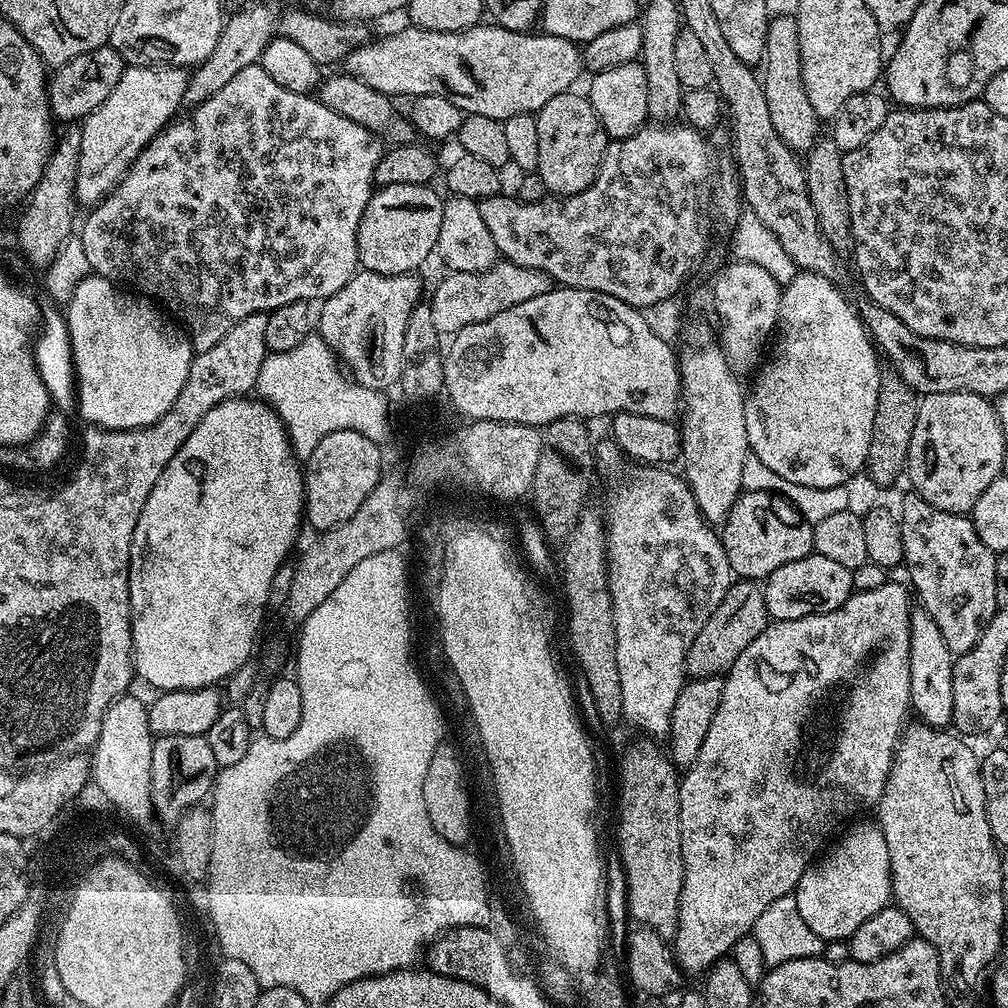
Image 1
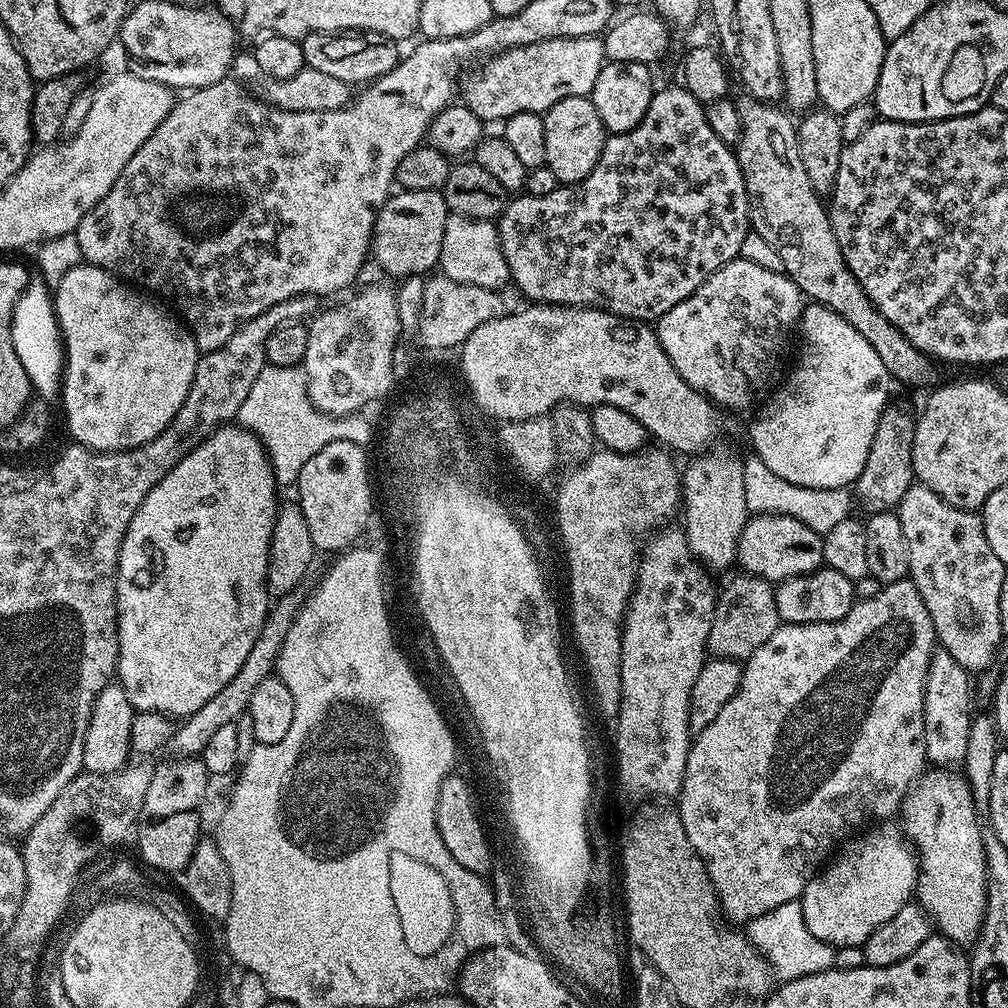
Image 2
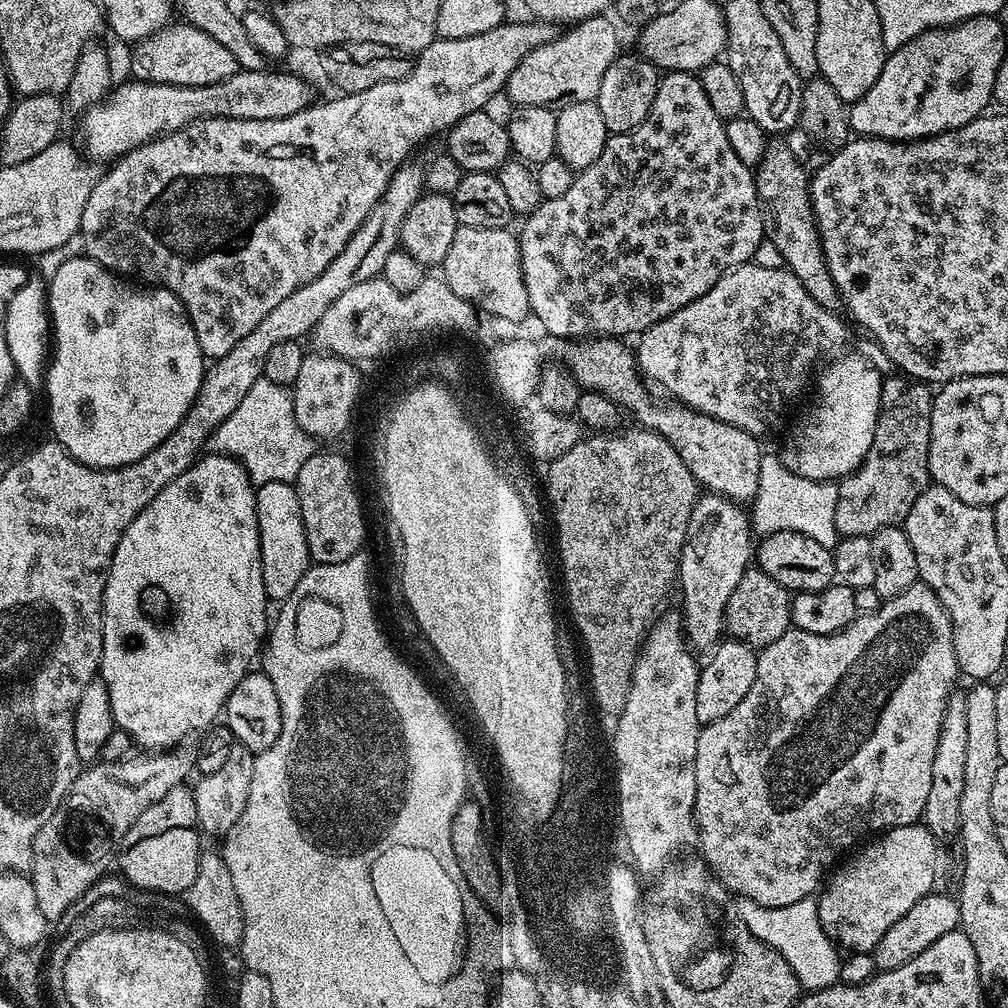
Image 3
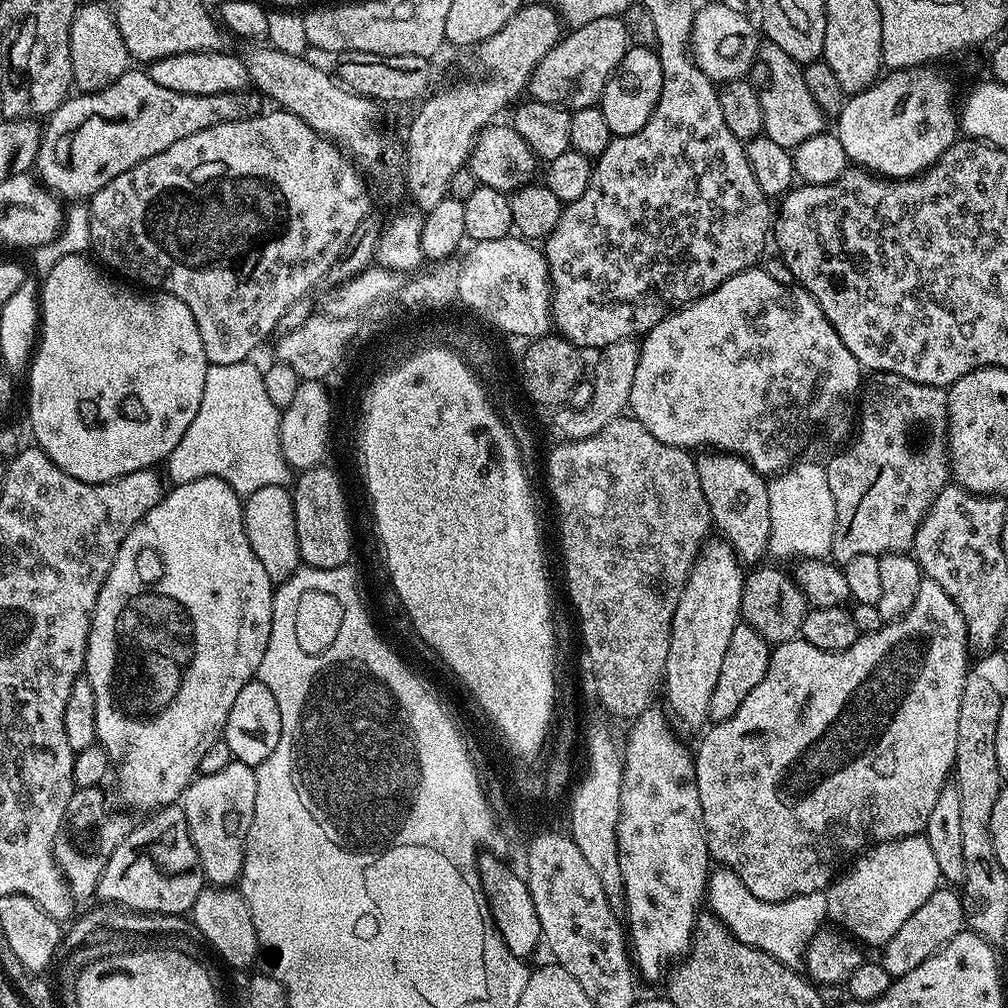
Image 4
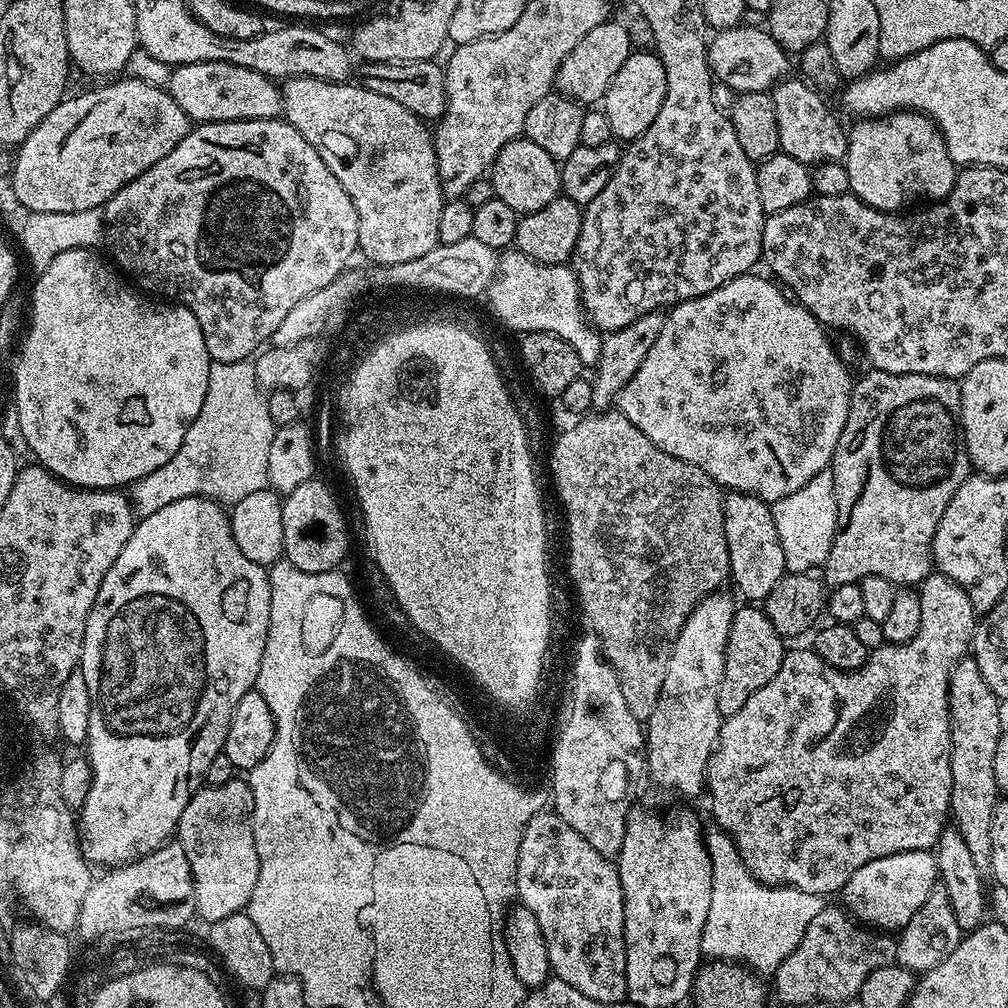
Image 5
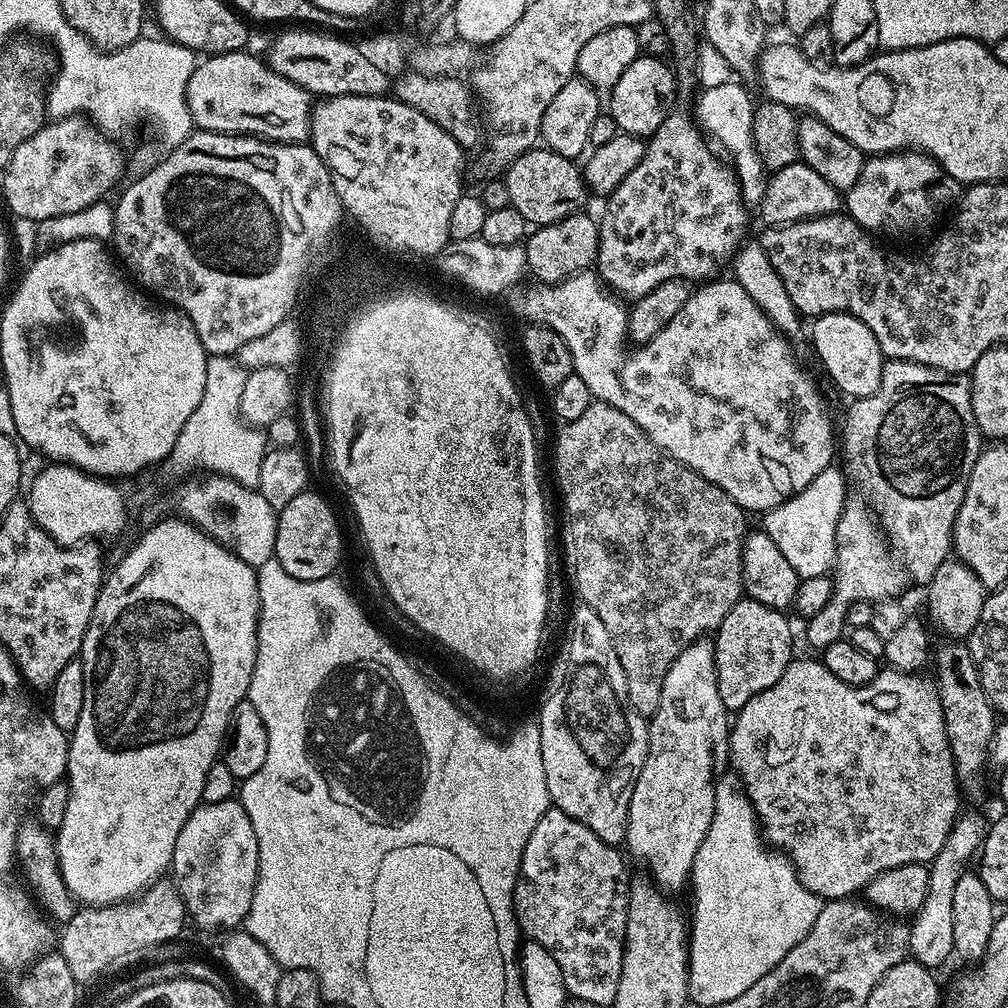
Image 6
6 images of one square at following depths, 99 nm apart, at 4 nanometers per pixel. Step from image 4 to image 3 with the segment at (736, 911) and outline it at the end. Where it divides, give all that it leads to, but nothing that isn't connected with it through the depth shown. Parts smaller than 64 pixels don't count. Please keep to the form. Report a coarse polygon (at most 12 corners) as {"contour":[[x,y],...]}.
{"contour":[[809,898],[777,908],[741,899],[754,938],[805,989],[839,981],[842,956]]}

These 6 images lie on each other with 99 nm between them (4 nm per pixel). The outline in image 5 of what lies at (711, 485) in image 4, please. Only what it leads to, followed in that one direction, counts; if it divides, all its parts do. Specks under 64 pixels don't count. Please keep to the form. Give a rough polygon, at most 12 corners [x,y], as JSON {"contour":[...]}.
{"contour":[[724,496],[730,580],[762,602],[786,574],[769,501]]}

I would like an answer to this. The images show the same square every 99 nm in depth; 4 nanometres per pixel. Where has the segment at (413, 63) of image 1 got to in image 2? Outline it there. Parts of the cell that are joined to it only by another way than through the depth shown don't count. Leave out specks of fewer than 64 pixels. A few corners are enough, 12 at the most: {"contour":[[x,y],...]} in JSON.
{"contour":[[599,35],[507,48],[468,88],[481,121],[591,97]]}

